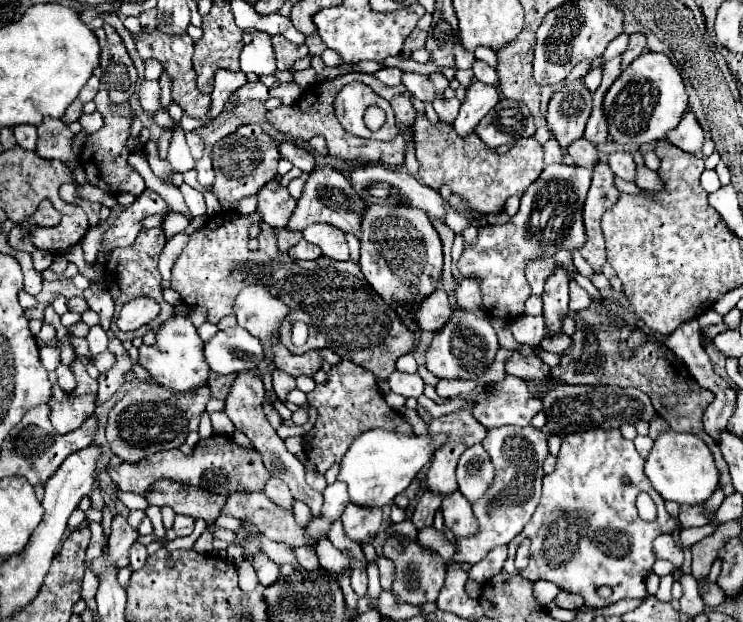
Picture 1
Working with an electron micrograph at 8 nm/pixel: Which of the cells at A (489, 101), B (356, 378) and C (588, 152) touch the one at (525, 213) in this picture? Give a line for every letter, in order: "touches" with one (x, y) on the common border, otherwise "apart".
A: apart
B: apart
C: touches (582, 166)

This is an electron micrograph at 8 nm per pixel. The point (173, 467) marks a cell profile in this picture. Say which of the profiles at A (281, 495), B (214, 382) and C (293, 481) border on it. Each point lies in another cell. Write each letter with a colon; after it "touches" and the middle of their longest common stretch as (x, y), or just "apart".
A: touches (265, 484)
B: apart
C: touches (262, 461)

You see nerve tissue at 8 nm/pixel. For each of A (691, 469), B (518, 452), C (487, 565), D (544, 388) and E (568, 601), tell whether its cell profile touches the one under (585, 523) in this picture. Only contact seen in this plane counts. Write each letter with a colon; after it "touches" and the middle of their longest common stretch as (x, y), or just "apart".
A: touches (650, 482)
B: touches (533, 513)
C: touches (506, 558)
D: touches (590, 430)
E: touches (575, 593)

